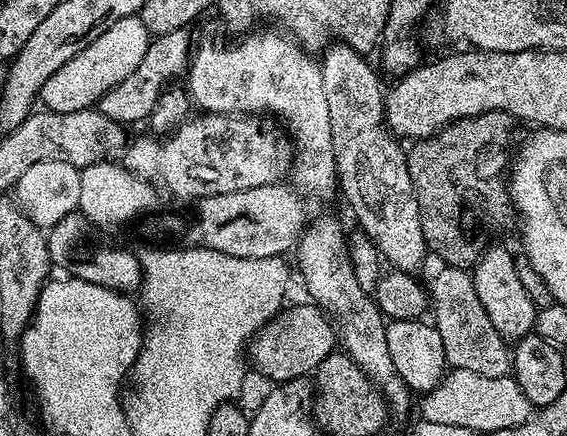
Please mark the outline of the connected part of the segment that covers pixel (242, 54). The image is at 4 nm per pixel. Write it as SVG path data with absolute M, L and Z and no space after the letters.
M257 28L246 33L242 37L245 39L235 43L234 46L224 46L221 42L205 42L201 46L200 43L191 55L187 71L187 79L189 78L187 93L192 105L201 112L255 114L272 116L280 120L293 143L292 185L310 199L329 198L333 194L333 189L336 191L339 186L337 152L333 149L331 112L327 112L327 96L323 93L323 72L320 61L308 49L298 45L292 37L284 33L276 34L273 30L261 29L265 28Z

